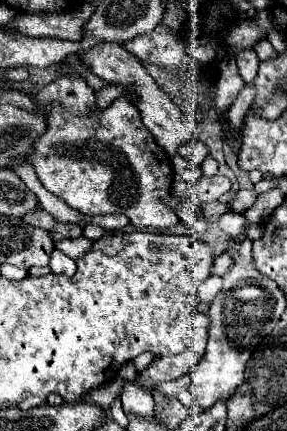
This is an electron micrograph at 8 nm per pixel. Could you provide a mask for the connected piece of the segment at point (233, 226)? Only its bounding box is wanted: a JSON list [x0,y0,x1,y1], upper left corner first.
[217,211,247,237]

